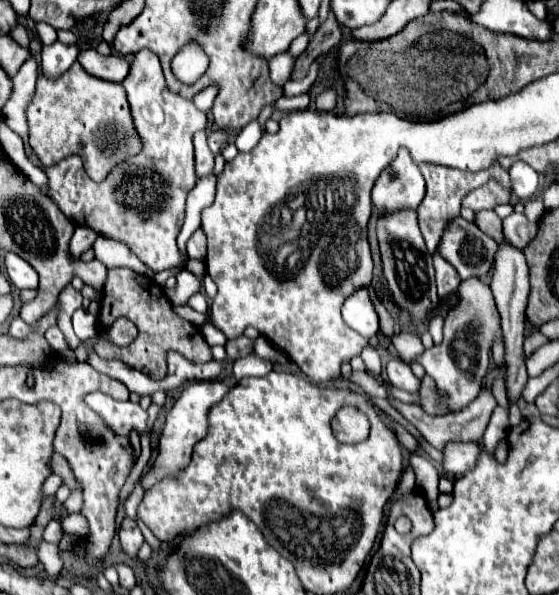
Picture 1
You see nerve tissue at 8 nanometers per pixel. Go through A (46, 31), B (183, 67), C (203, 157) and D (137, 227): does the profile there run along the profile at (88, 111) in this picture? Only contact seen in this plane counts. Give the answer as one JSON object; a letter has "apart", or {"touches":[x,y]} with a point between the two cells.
{"A":"apart","B":"apart","C":"apart","D":{"touches":[120,163]}}

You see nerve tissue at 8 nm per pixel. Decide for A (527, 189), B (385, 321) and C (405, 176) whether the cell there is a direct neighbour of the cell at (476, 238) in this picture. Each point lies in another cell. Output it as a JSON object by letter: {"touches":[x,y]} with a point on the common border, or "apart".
{"A":"apart","B":"apart","C":"apart"}

